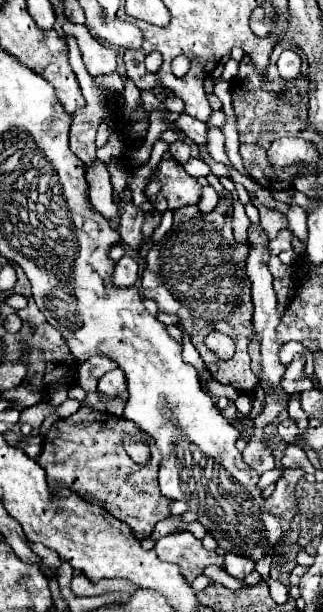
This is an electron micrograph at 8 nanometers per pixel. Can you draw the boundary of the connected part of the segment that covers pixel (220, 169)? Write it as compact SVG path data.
M202 154L203 161L208 164L211 168L211 172L217 177L227 176L230 177L227 167L222 163L216 163L213 158L208 154Z

